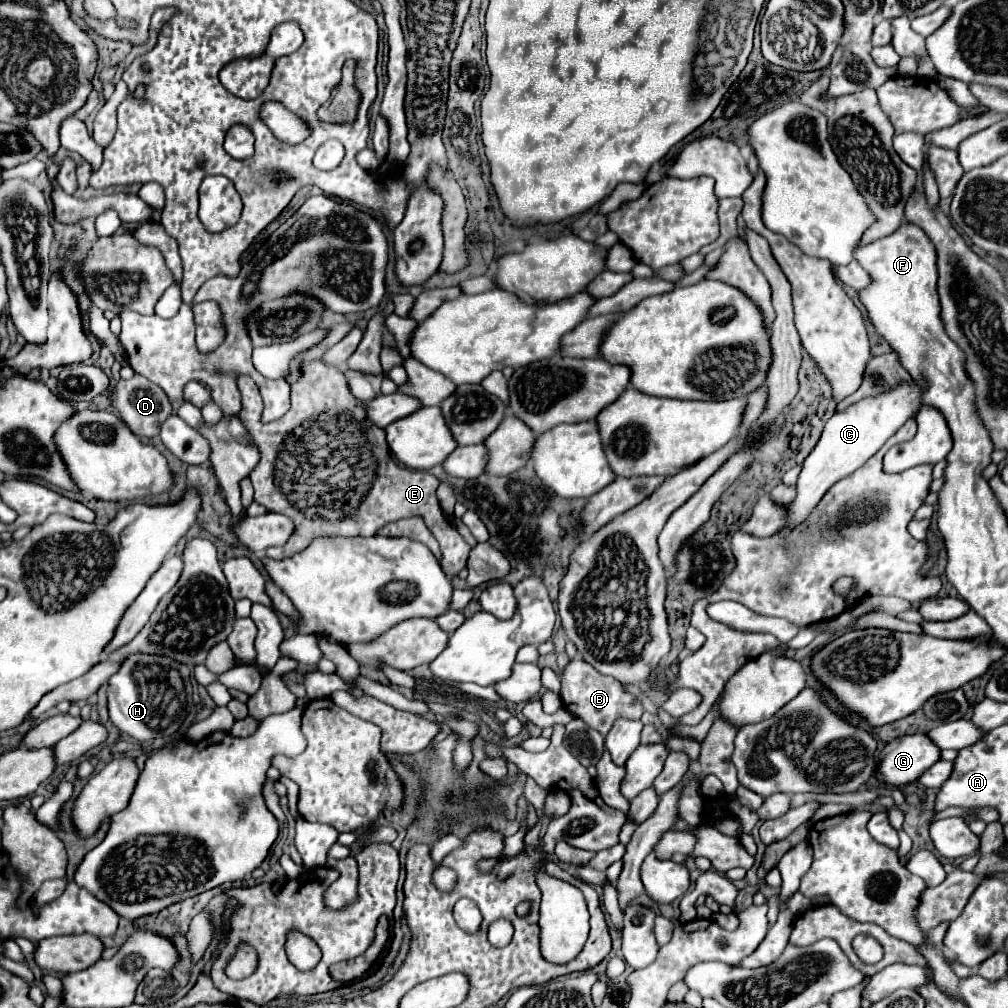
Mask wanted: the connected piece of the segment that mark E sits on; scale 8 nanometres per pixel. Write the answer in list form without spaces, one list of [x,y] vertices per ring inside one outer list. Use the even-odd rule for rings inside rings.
[[[313,360],[301,366],[301,376],[295,384],[291,384],[291,410],[275,422],[263,424],[261,414],[263,401],[255,382],[249,376],[239,376],[239,392],[241,392],[241,410],[237,418],[243,422],[255,446],[259,448],[259,464],[251,472],[251,482],[255,488],[255,502],[263,504],[269,512],[279,512],[295,520],[297,532],[289,538],[289,542],[281,548],[267,548],[267,556],[271,558],[287,558],[297,552],[303,552],[311,540],[321,536],[375,536],[375,532],[387,522],[395,522],[401,518],[421,516],[437,538],[441,546],[441,568],[447,576],[457,576],[459,570],[465,568],[471,546],[461,538],[461,534],[451,526],[445,518],[435,490],[439,480],[429,472],[417,472],[397,466],[391,460],[385,430],[375,428],[371,420],[367,420],[365,404],[357,400],[351,390],[347,390],[345,382],[345,366],[327,366],[321,360]]]

